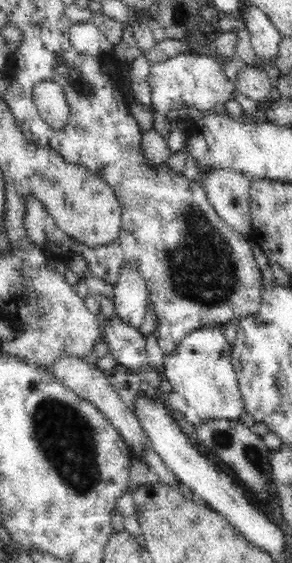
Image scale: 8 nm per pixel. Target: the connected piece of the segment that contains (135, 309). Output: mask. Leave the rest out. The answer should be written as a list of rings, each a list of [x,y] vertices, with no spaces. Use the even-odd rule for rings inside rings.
[[[126,264],[121,267],[118,281],[113,286],[114,312],[134,328],[140,328],[145,320],[147,285],[140,272]]]

